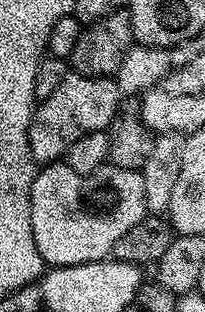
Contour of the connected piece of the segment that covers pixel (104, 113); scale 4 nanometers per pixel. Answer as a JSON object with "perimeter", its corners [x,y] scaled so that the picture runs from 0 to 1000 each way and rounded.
{"perimeter":[[[366,228],[337,231],[298,272],[220,324],[190,327],[161,359],[137,410],[156,513],[195,535],[244,529],[298,513],[346,465],[400,446],[400,433],[522,417],[590,359],[585,321],[585,282],[546,247],[424,247]]]}

